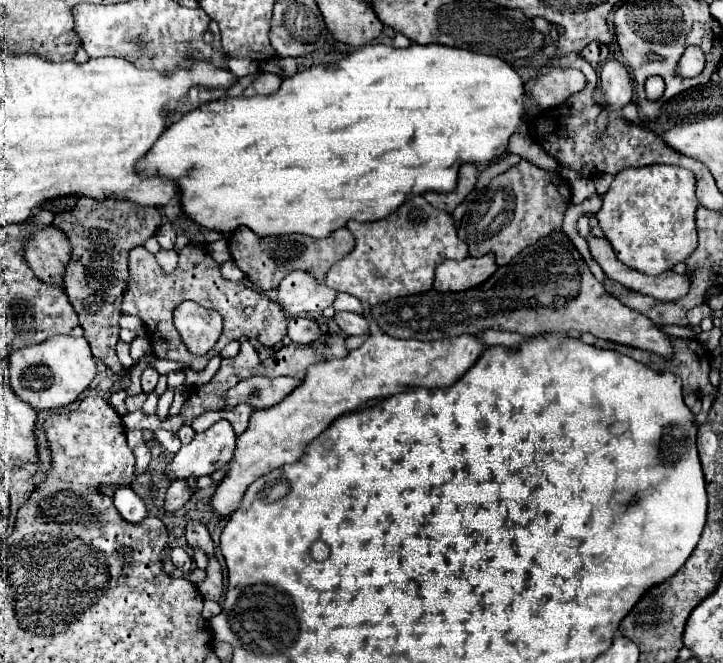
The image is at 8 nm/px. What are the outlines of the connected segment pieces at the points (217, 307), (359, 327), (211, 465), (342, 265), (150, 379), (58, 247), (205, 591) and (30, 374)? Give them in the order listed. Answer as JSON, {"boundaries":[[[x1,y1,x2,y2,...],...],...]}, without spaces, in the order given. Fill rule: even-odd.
{"boundaries":[[[188,243,182,251,178,251,178,267,170,275,166,275,160,269,160,265,156,263,156,257,148,253,144,247,132,249,130,251,130,281,124,293,122,311,126,315,140,315,140,319,146,325,156,357,182,361,190,365,194,371,202,371,208,365,208,357,218,355,230,341,236,341,240,337,258,339,262,345,268,345,268,347,276,345,286,335,288,321,290,321,290,317,286,317,286,313,280,309,280,305,276,305,276,301,266,299,262,293,246,287,242,281,232,283,232,281,222,279,220,265,216,265,216,261,210,257,208,251,192,243],[184,299,190,299,208,309,214,309,224,319,224,329,218,343,204,357,184,355,184,341,172,323,172,311]],[[336,313,334,321,346,335,364,335,368,333,368,321,358,313]],[[220,419,210,429,196,433,192,443,182,445,172,463,168,463,166,473,172,481,212,475,230,461,234,443,236,433,232,425,226,419]],[[422,195,412,197,410,201,400,205,400,211,380,221,350,221,346,227,354,233,356,247,342,261,330,267,324,283,336,291,350,293,370,305,428,291,434,283,434,269,442,261,460,261,468,257,468,245,458,239,452,215,428,205]],[[148,365,148,367,142,371,142,391,144,391,144,393,154,391,154,387,156,387,156,383,158,383,158,377,160,377,160,373,158,373,154,367]],[[26,221,26,227,32,231,24,249,30,269,40,277,40,281,64,289,64,273,70,261,68,237,52,225,46,229,34,229,32,221]],[[210,557,208,559,208,569,206,569,206,579,204,583,198,587,202,597,204,599,212,599,212,601,220,601,222,597,222,591,224,591,224,583,222,583,222,569,220,569,220,563,216,557]],[[56,335,40,345,12,351,6,369,8,387,36,411,58,409,74,403,94,377,96,361,90,353,88,341,84,337,76,339,70,335]]]}

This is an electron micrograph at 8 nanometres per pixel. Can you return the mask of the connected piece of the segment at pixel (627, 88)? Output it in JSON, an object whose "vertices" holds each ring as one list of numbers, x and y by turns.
{"vertices":[[608,59,600,71,600,91,610,103,606,111,622,111,632,101,632,77,624,63]]}

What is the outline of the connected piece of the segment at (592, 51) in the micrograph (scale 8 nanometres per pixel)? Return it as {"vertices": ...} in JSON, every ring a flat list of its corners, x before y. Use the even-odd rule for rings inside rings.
{"vertices":[[590,43,586,49,580,53,588,63,604,63,608,59,608,47,604,43]]}

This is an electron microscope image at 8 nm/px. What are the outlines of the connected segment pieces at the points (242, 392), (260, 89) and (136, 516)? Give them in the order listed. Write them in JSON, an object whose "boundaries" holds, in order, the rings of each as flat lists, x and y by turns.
{"boundaries":[[[248,377,238,381,226,393,226,407,236,407,238,403,248,403,254,409,266,409,280,403,286,395,290,395,300,385,294,377]],[[260,73,254,83,244,91,244,95,268,95,278,91,282,79,278,75,270,75,270,73]],[[130,485,118,487,118,491,114,493,114,505,120,511,120,517,124,517,124,521,134,523,134,525,140,523,148,515,144,501,132,491]]]}

